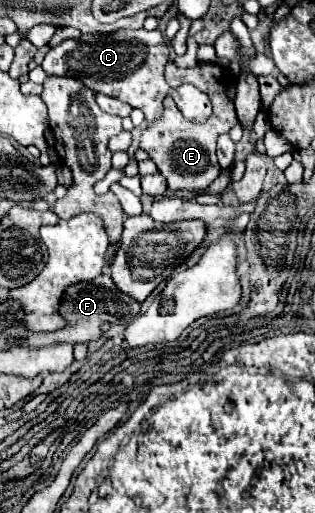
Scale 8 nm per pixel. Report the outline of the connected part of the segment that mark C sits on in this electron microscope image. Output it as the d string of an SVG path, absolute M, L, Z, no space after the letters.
M118 30L112 34L82 34L78 40L64 40L48 52L42 70L48 76L80 78L90 90L114 96L132 108L140 108L146 122L156 122L162 116L162 102L170 96L172 88L164 80L164 66L168 64L168 44L160 30Z

